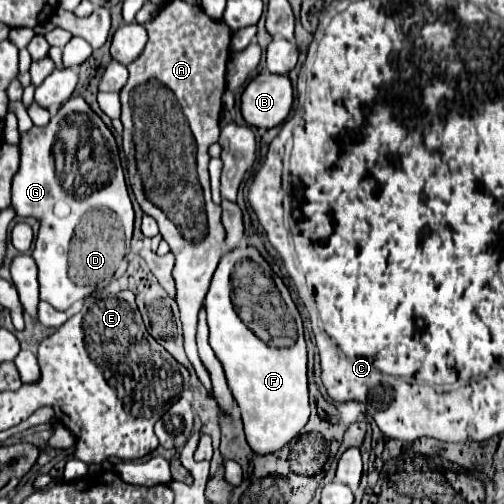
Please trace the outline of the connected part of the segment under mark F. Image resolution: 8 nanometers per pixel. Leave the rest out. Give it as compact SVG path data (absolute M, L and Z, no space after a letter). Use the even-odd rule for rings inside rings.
M237 248L223 254L211 288L205 298L207 324L209 324L209 344L215 356L221 360L233 398L239 404L245 434L249 446L257 454L269 454L279 450L283 444L291 442L301 434L309 420L309 390L307 390L307 348L303 336L289 348L277 348L261 338L257 338L237 316L231 300L229 272L233 272L235 262L249 260L249 248ZM229 256L233 256L232 269L229 268Z

